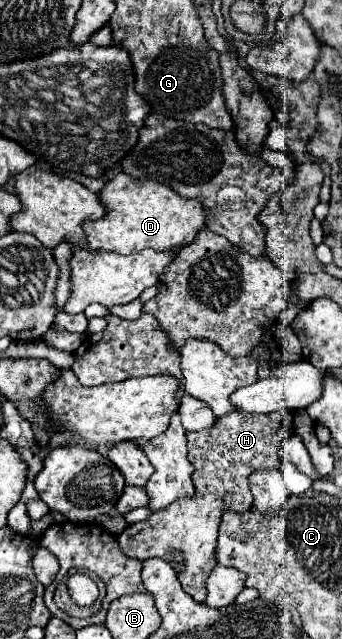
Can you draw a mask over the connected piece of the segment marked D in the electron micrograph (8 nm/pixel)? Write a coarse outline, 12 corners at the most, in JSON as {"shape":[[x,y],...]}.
{"shape":[[114,176],[84,248],[136,254],[190,244],[202,206],[152,180]]}

